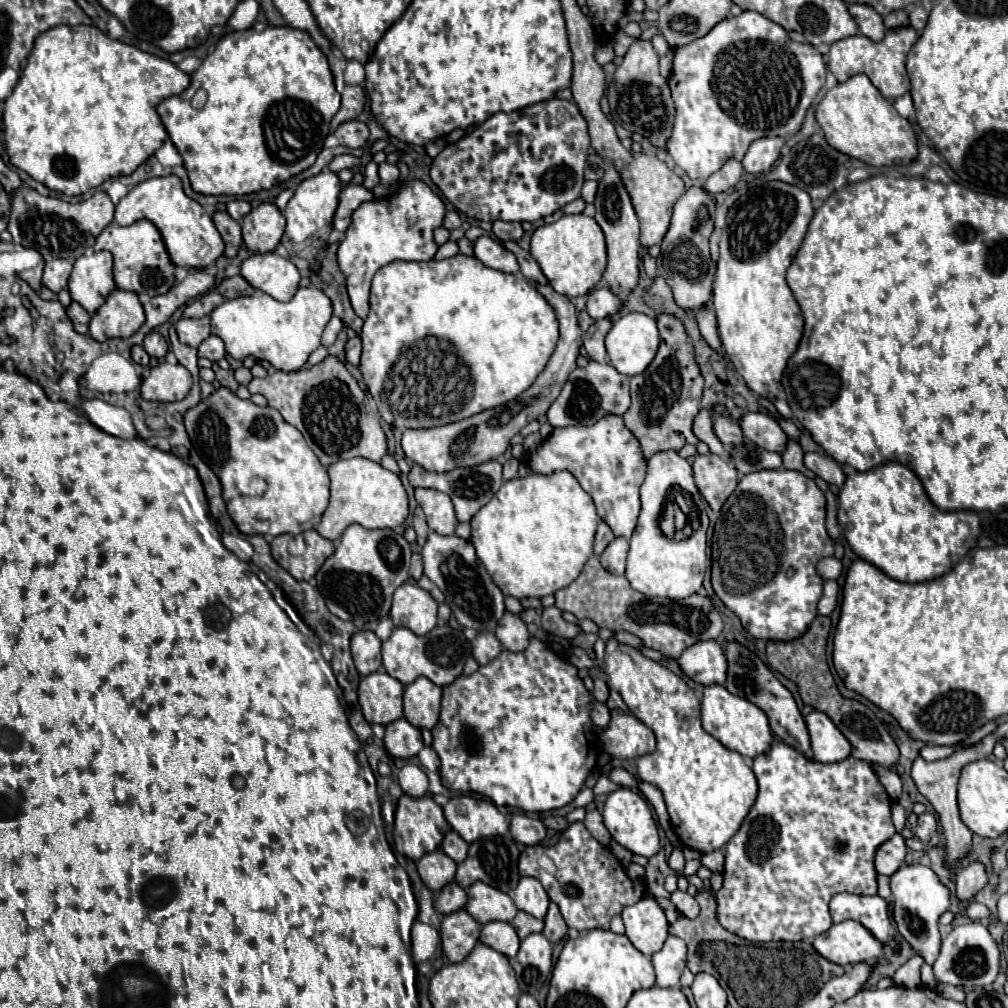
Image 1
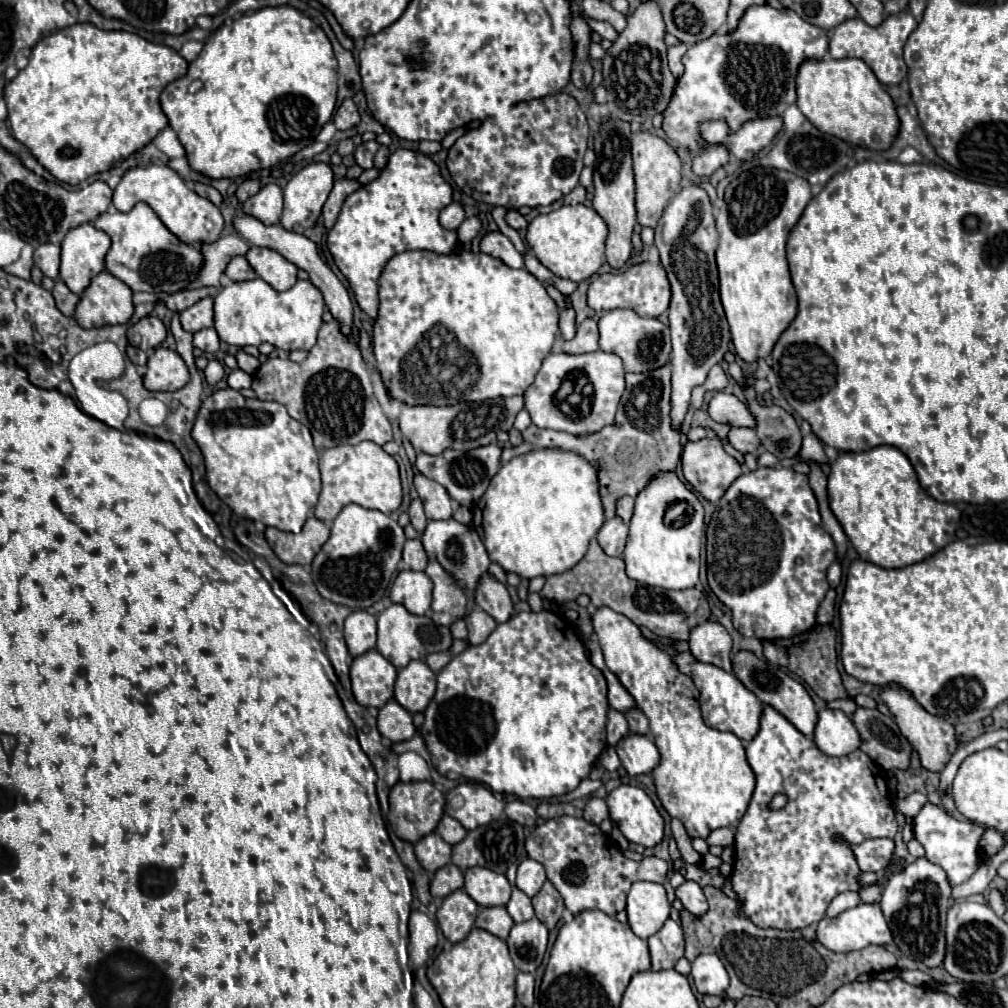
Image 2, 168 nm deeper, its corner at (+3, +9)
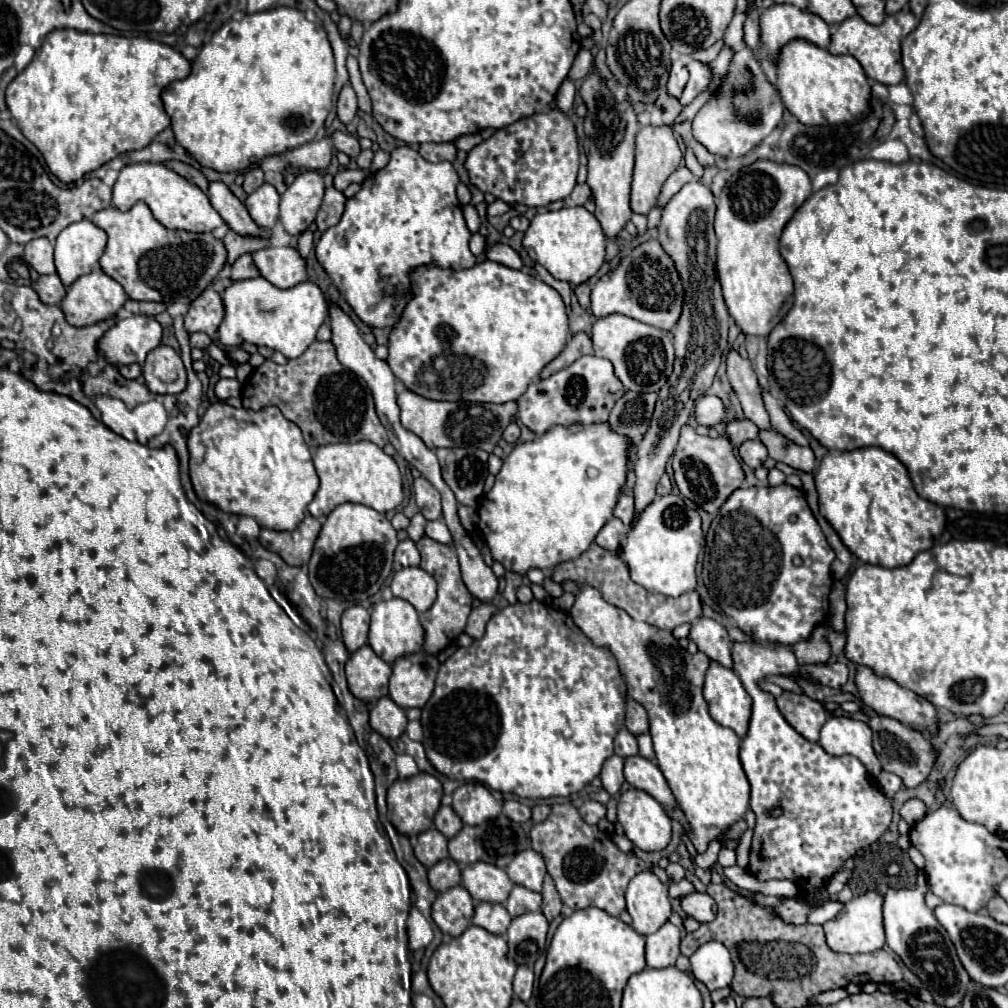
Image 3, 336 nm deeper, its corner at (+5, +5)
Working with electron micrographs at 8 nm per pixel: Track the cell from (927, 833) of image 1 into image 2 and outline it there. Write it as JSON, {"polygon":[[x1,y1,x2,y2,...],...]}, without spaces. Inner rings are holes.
{"polygon":[[927,803,913,819,913,833,915,833,915,839,925,847,925,857,947,873,951,885,965,883,975,873,981,861,977,841,983,833,983,827,973,825,969,821,957,821,949,817,941,807]]}

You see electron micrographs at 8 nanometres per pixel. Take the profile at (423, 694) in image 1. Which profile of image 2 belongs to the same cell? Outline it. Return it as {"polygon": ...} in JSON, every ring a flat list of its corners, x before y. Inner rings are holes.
{"polygon":[[411,661,397,673,395,701,409,713,421,713,427,709,435,695,435,673,425,661]]}

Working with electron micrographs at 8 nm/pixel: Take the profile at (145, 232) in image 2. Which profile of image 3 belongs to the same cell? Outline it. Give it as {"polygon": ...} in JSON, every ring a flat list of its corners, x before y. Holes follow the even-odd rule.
{"polygon":[[139,201,129,211,107,207,93,215,93,225,107,233,107,247,99,259,101,269,115,279,135,301,193,303,221,273,227,263,227,249,213,233,171,231,163,227,151,209]]}

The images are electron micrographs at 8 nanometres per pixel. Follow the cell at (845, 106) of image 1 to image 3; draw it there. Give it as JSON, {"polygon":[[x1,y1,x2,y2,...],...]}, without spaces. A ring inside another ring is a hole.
{"polygon":[[793,39,783,45,775,57,775,71,777,71,777,89,783,99,783,105,791,115,795,115,805,125,819,125,819,123,853,123,861,115,869,111,867,103,871,97,871,87,867,83,865,71,859,61,851,55,831,55,827,49,821,49,805,39]]}

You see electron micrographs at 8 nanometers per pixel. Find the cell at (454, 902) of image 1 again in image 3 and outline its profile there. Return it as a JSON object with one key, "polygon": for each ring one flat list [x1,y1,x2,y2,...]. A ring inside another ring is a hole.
{"polygon":[[443,859,429,869,429,883,435,891,447,891,461,883,461,867,451,859]]}

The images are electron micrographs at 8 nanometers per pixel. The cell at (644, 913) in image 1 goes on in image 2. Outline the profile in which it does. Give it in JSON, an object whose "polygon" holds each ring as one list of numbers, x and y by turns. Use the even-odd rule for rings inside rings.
{"polygon":[[637,881,633,883,627,895,625,911,627,911,631,931,641,939,649,939,667,921,671,905,667,901,663,885]]}

